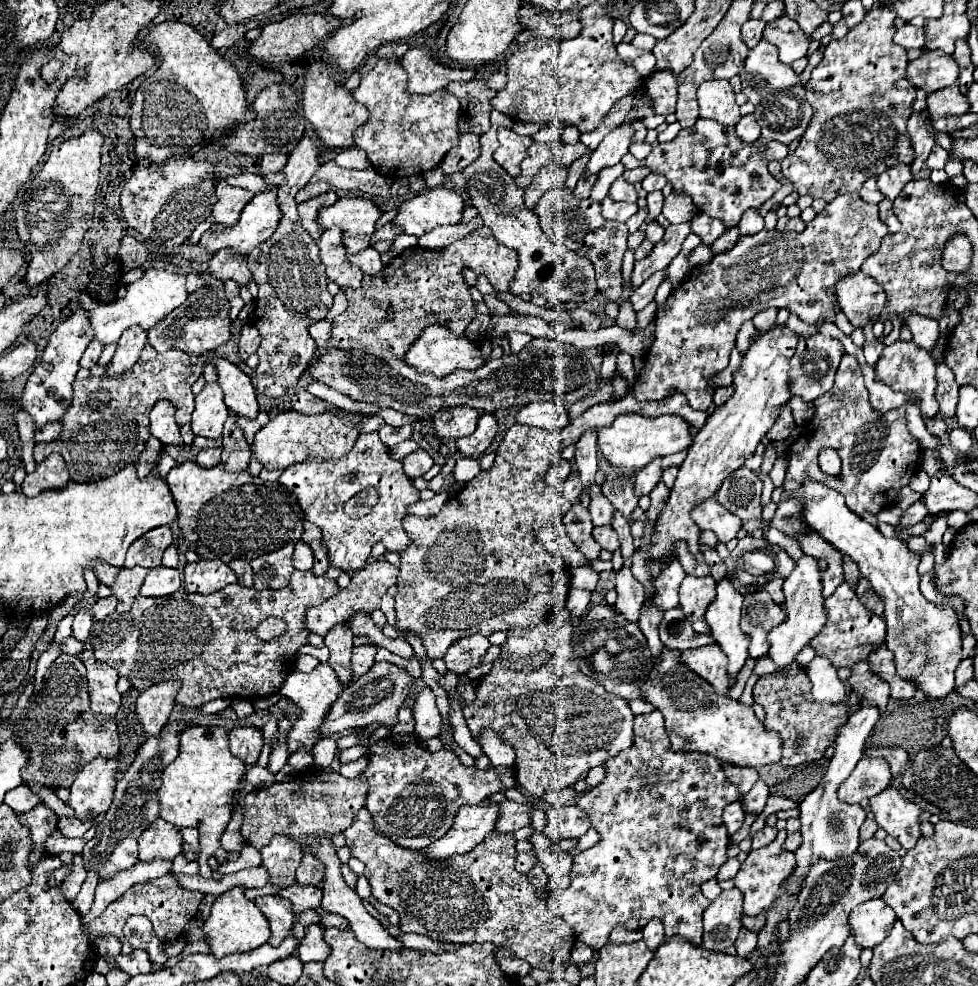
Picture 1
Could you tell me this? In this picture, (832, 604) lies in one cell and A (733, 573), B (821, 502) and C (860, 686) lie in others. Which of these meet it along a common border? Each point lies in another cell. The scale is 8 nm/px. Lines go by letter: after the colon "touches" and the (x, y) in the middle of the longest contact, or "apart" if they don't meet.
A: apart
B: touches (886, 628)
C: touches (858, 661)

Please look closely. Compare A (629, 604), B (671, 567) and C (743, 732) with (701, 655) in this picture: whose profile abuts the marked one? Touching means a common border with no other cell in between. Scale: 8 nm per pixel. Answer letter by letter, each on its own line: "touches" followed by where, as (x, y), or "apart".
A: apart
B: apart
C: touches (700, 676)

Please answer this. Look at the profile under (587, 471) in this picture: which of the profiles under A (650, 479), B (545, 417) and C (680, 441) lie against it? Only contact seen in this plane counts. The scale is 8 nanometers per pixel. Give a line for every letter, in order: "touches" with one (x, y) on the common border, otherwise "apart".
A: apart
B: apart
C: touches (596, 440)

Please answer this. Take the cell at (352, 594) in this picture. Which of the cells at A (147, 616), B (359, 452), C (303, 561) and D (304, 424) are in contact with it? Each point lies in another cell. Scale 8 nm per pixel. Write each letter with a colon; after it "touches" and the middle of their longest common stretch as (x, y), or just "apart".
A: touches (315, 606)
B: touches (359, 570)
C: apart
D: apart

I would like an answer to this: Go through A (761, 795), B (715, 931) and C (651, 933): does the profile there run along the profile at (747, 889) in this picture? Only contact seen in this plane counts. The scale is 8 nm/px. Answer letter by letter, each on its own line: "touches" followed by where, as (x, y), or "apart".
A: apart
B: touches (742, 898)
C: apart

